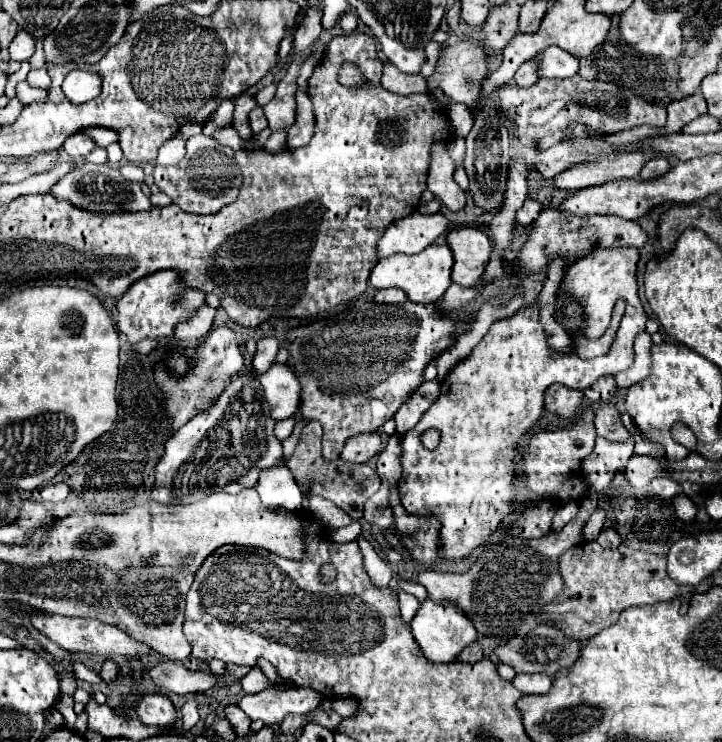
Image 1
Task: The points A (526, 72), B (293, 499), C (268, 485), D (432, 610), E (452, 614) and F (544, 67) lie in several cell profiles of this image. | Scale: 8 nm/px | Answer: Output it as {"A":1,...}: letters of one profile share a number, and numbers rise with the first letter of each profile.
{"A":1,"B":2,"C":2,"D":3,"E":3,"F":4}

